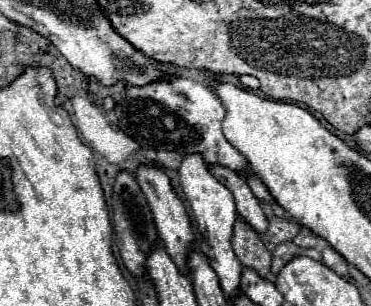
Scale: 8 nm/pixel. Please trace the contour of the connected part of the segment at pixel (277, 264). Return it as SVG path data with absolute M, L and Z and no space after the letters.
M282 242L274 252L272 252L272 272L278 274L292 258L296 256L310 256L314 260L322 260L322 254L316 248L298 248L292 242Z

